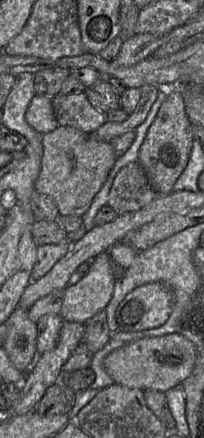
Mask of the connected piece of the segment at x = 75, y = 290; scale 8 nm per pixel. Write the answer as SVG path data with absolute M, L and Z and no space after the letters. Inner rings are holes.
M104 251L90 261L88 273L79 282L68 285L64 289L60 311L62 319L86 323L95 314L107 307L113 294L115 281L109 251Z

